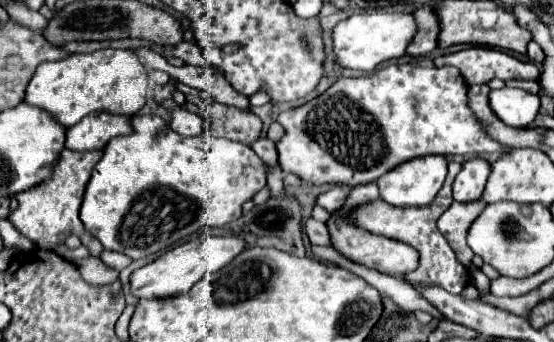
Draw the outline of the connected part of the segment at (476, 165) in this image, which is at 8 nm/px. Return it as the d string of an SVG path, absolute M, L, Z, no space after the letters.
M470 158L468 162L464 162L460 174L454 180L454 200L472 202L482 198L488 176L490 164L484 158Z

